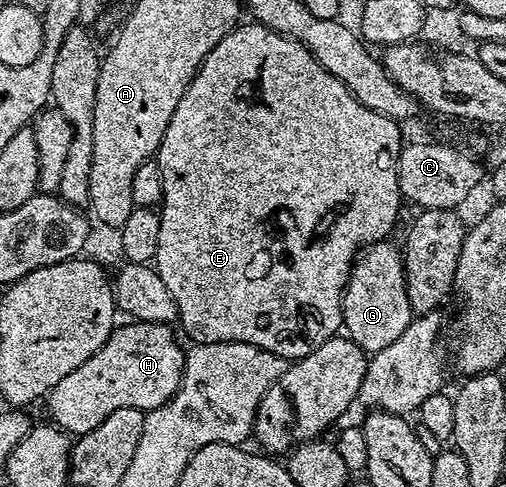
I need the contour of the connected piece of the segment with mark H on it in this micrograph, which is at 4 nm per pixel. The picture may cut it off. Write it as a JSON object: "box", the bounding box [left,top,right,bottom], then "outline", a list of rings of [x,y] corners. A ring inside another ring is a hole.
{"box":[46,322,185,436],"outline":[[[126,322],[113,329],[106,344],[102,346],[86,363],[79,365],[65,379],[60,380],[55,388],[46,396],[49,418],[62,430],[71,435],[79,436],[93,431],[102,424],[110,413],[118,408],[138,408],[145,412],[161,407],[175,396],[180,386],[181,373],[184,370],[185,351],[179,348],[172,328],[167,323],[160,322]]]}

